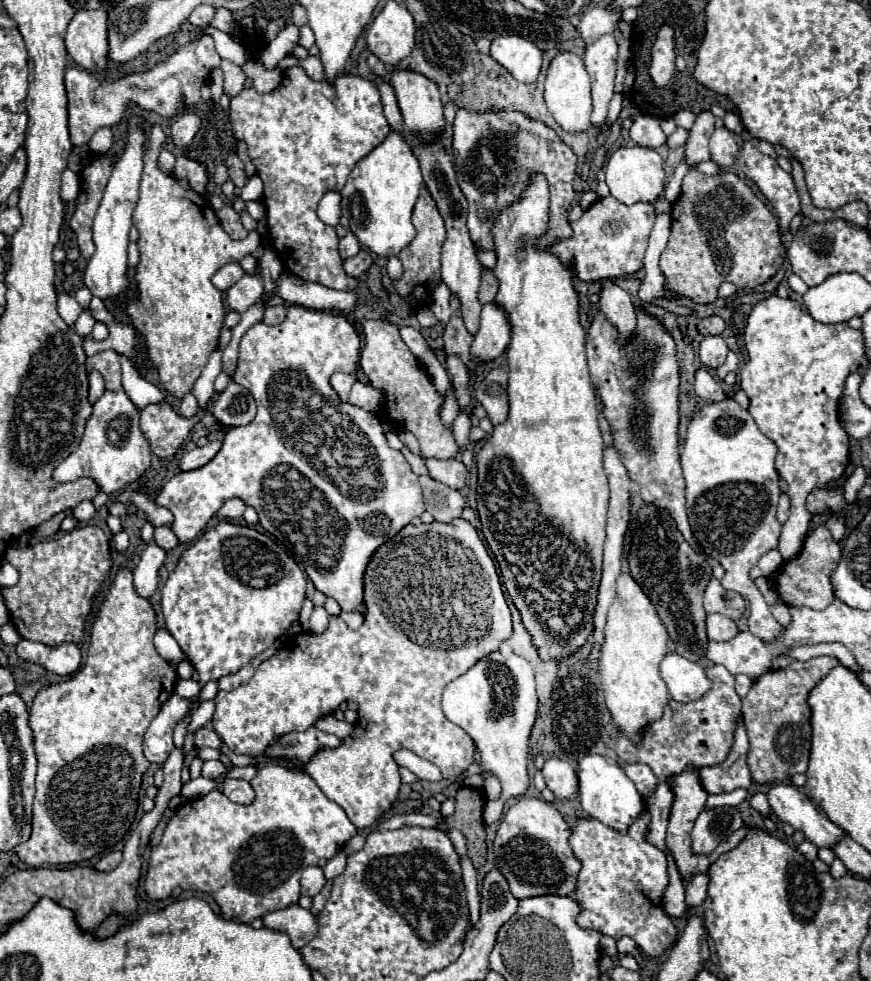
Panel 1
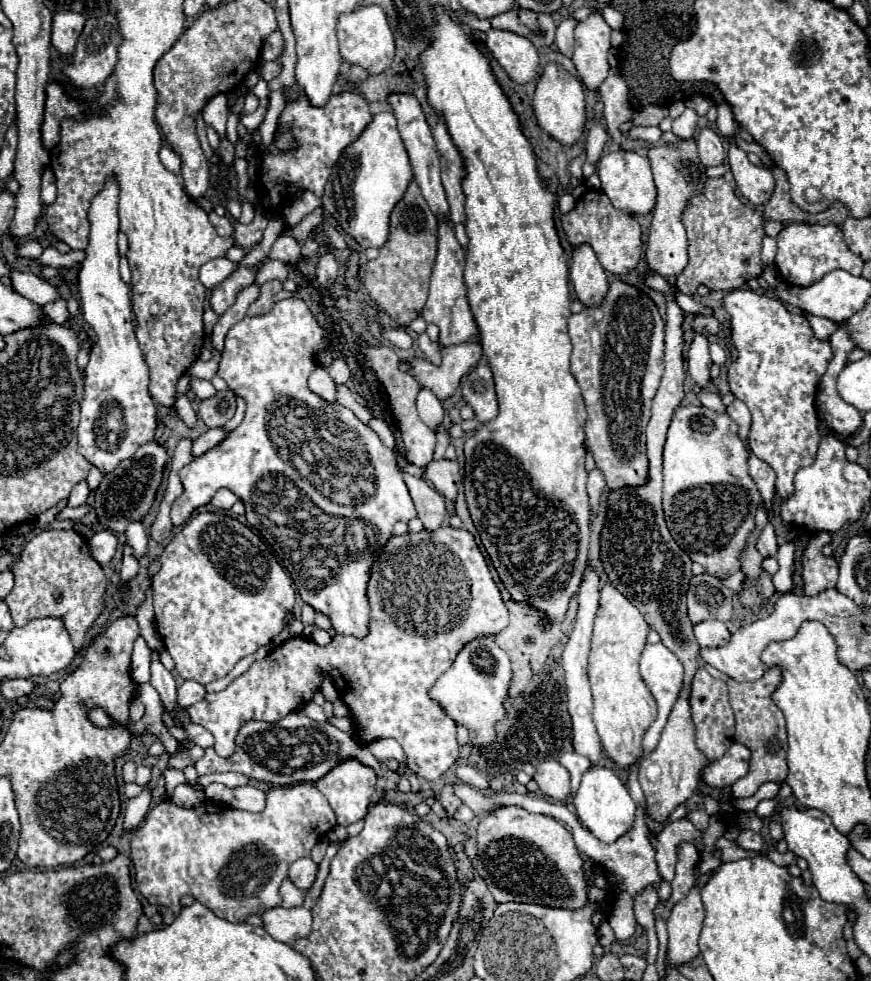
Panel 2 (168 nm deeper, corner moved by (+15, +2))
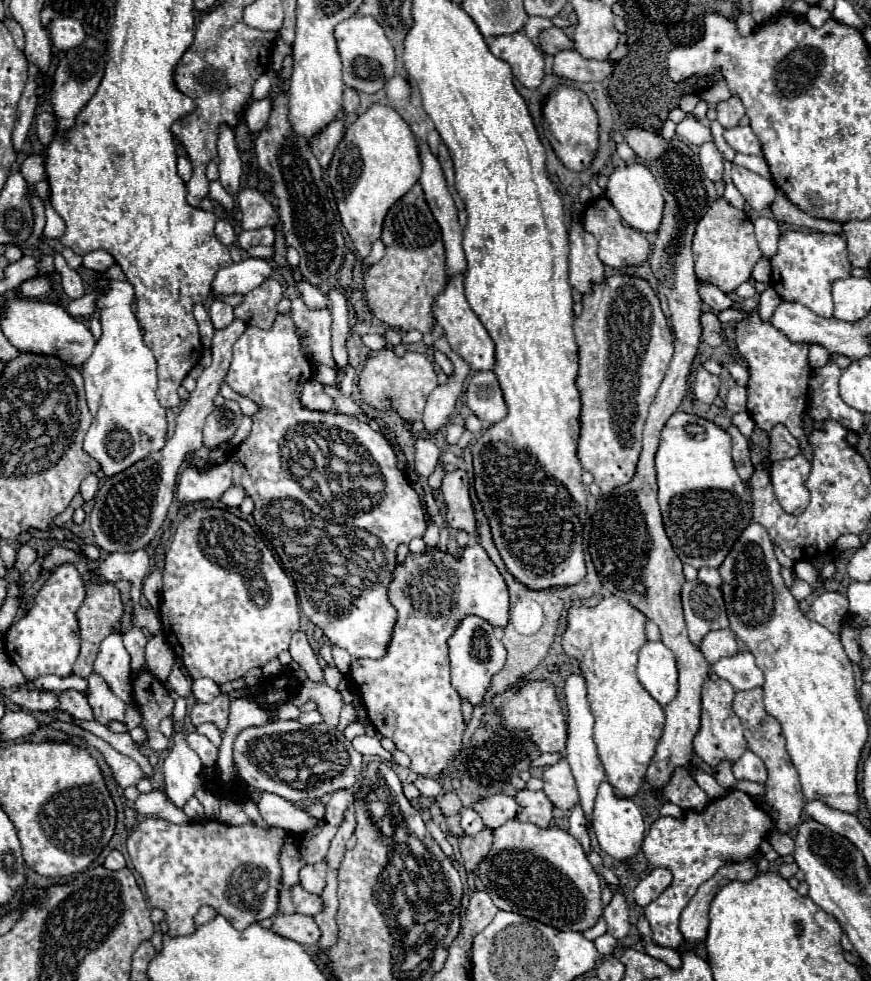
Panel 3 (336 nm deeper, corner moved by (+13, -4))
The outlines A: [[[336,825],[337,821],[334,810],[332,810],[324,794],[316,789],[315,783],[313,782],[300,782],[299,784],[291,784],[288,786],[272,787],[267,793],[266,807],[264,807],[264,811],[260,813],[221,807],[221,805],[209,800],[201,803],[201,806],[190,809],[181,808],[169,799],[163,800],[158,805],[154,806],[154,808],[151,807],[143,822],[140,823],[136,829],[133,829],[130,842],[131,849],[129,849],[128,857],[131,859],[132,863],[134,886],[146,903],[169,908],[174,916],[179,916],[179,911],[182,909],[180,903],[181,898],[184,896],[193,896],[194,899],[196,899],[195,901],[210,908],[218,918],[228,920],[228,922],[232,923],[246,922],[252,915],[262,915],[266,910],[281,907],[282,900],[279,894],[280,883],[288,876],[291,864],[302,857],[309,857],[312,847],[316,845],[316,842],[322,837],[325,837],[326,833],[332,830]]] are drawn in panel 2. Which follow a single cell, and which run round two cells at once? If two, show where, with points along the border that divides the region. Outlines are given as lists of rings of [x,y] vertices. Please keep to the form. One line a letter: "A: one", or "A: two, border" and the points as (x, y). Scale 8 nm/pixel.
A: one

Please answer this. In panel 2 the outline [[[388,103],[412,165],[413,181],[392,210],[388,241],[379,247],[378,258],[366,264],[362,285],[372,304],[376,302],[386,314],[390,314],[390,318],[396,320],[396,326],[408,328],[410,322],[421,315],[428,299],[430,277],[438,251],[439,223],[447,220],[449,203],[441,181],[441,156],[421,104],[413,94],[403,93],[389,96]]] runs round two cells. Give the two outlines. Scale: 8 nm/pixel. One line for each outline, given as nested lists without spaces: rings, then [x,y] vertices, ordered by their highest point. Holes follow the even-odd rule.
[[[394,93],[389,96],[388,103],[396,117],[397,130],[402,137],[412,165],[413,181],[418,184],[423,198],[426,199],[428,207],[436,215],[436,218],[446,221],[449,214],[449,203],[441,181],[441,156],[439,156],[436,141],[433,138],[433,129],[427,124],[428,116],[425,115],[421,104],[413,94]]]
[[[410,181],[404,196],[392,210],[389,222],[388,241],[379,247],[379,256],[369,260],[362,285],[373,301],[396,320],[396,326],[408,328],[414,318],[421,315],[429,294],[432,268],[438,251],[440,220],[432,213],[423,198],[418,184]]]

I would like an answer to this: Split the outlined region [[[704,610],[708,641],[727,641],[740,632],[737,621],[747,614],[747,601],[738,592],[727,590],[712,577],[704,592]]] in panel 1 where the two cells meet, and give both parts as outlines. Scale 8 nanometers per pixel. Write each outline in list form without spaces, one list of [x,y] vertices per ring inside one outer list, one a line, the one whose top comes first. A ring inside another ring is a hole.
[[[712,577],[704,592],[704,610],[707,615],[719,613],[737,621],[747,614],[747,601],[738,592],[723,588],[718,578]]]
[[[714,613],[706,616],[706,633],[708,641],[727,641],[740,632],[735,621],[724,614]]]

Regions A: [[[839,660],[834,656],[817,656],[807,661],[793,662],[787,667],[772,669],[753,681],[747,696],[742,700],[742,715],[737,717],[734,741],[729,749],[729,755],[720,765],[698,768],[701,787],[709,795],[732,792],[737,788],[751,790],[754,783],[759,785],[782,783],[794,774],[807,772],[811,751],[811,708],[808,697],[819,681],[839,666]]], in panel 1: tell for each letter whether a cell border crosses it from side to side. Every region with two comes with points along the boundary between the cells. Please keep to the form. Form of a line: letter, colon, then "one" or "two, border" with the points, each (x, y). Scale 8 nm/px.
A: two, border (742, 715), (741, 719), (748, 741), (745, 760), (754, 782)

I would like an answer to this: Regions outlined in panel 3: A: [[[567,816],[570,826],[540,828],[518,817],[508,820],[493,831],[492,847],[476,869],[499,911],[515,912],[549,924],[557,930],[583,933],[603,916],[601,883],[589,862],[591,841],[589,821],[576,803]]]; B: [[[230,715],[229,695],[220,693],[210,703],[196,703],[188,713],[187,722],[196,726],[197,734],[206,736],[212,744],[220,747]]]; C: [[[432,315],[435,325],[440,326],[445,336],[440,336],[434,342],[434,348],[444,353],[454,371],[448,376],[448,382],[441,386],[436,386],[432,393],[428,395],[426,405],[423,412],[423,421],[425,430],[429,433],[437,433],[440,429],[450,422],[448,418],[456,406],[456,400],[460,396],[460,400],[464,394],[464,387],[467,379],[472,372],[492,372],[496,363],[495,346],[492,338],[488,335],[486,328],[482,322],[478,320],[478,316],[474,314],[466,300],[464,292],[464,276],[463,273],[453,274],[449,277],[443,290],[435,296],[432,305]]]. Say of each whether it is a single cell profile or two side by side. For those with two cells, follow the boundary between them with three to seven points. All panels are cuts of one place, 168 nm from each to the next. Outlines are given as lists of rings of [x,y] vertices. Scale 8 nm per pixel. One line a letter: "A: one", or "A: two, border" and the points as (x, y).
A: two, border (566, 827), (566, 830), (581, 845), (587, 858)
B: two, border (196, 726), (201, 723), (210, 722), (221, 734)
C: two, border (445, 336), (449, 346), (470, 366), (472, 371)

